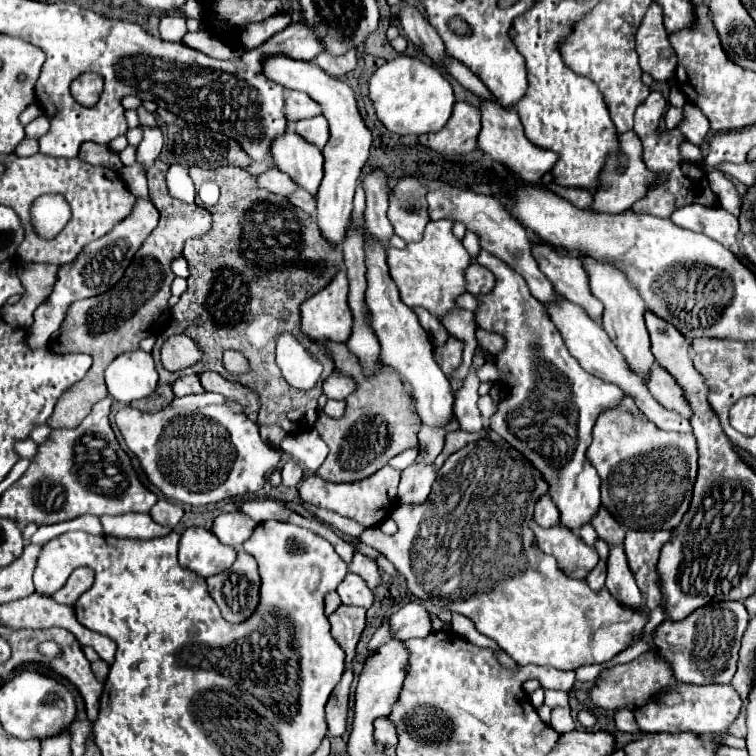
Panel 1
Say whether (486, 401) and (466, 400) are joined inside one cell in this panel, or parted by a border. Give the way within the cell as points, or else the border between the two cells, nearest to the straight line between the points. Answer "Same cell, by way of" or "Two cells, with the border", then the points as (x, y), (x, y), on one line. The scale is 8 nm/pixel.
Two cells, with the border (479, 395), (477, 407), (480, 409), (485, 424)

